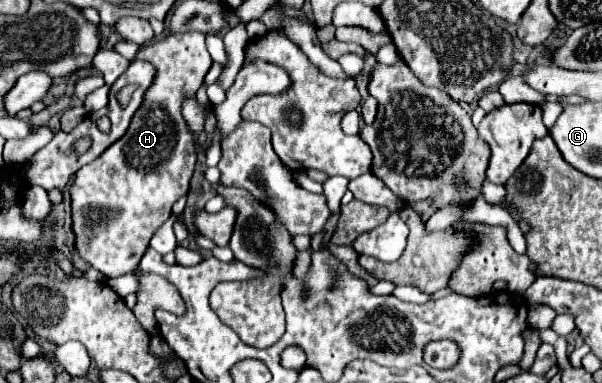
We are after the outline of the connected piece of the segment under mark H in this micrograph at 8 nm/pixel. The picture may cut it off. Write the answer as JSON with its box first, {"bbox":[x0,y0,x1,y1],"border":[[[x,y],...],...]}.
{"bbox":[69,34,213,334],"border":[[[173,34],[163,40],[157,40],[155,44],[147,44],[139,50],[137,54],[139,60],[145,60],[155,66],[155,78],[149,90],[143,96],[143,104],[137,108],[131,126],[127,128],[125,136],[119,138],[113,146],[109,146],[101,158],[95,162],[83,166],[69,188],[71,194],[71,230],[75,236],[75,250],[77,254],[97,268],[101,274],[107,278],[117,278],[123,274],[135,274],[139,282],[137,290],[137,304],[133,308],[135,318],[139,324],[149,332],[155,334],[155,318],[153,312],[157,308],[167,310],[171,314],[185,314],[185,302],[179,294],[177,288],[173,288],[171,282],[165,282],[163,276],[157,274],[145,274],[139,270],[139,262],[145,256],[149,248],[149,240],[155,234],[159,226],[163,226],[171,218],[171,206],[187,196],[193,186],[193,168],[195,168],[195,144],[193,144],[193,134],[189,132],[183,116],[181,116],[181,100],[183,94],[197,92],[199,86],[203,84],[205,74],[209,72],[213,60],[205,48],[205,36],[203,34]]]}

